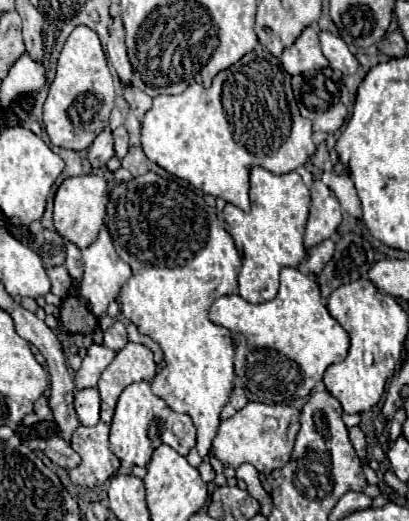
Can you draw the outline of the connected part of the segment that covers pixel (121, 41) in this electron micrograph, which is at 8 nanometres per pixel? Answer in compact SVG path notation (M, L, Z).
M118 18L114 20L114 32L108 38L106 50L108 50L108 60L118 72L122 86L130 86L132 84L132 64L128 62L128 56L126 56L125 31Z

